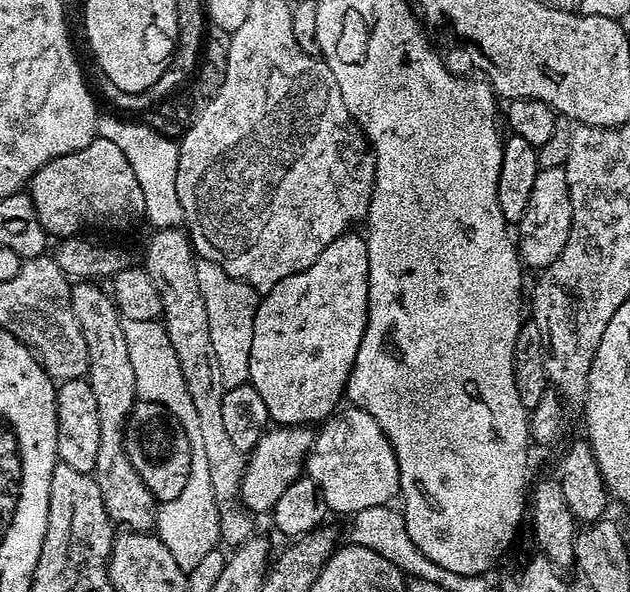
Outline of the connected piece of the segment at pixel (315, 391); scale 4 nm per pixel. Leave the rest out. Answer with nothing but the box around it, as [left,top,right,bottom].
[249,232,371,427]

